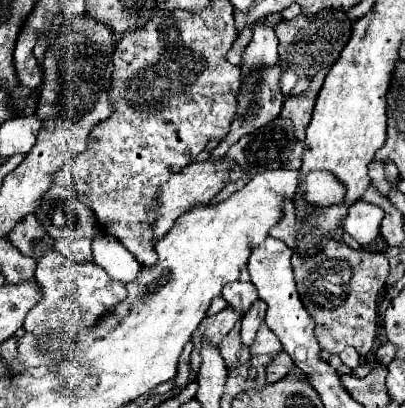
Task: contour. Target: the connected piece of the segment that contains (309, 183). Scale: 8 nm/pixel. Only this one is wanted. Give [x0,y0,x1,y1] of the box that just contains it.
[304,172,344,206]

